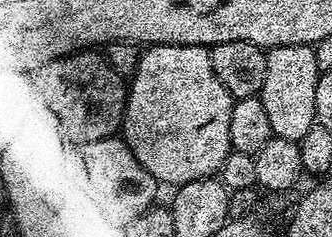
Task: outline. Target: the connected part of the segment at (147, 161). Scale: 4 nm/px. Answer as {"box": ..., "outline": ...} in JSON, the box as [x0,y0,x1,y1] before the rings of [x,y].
{"box":[124,43,235,185],"outline":[[[155,43],[145,48],[128,83],[124,138],[127,145],[134,150],[140,165],[144,165],[144,169],[148,169],[148,173],[152,173],[159,184],[181,185],[188,181],[209,179],[221,172],[224,161],[231,153],[230,130],[235,102],[228,89],[224,89],[220,77],[216,77],[210,48]]]}

